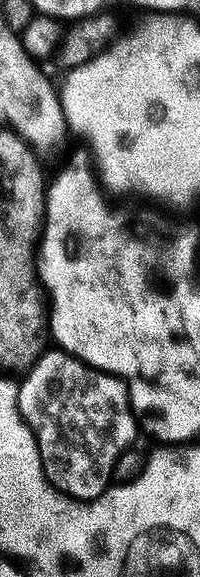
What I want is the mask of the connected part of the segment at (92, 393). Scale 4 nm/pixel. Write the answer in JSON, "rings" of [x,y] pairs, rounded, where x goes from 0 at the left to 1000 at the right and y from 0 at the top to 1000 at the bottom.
{"rings":[[[215,608],[205,620],[105,653],[90,709],[180,759],[220,821],[250,830],[250,841],[370,867],[475,867],[555,844],[565,808],[610,783],[645,778],[675,768],[665,763],[700,756],[700,737],[650,704],[630,666],[595,652],[480,641],[335,610],[250,608]]]}

